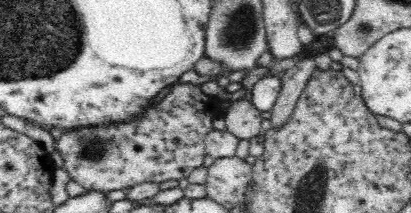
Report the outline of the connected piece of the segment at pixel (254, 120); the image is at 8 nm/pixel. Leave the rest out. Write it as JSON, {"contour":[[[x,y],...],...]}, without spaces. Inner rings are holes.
{"contour":[[[242,92],[230,100],[230,105],[223,112],[227,130],[238,139],[261,137],[260,124],[265,116],[254,102]]]}

